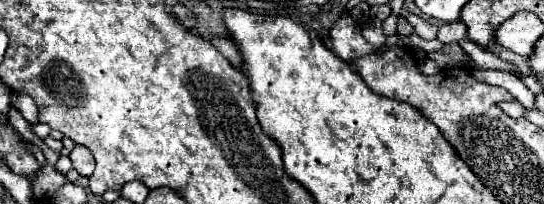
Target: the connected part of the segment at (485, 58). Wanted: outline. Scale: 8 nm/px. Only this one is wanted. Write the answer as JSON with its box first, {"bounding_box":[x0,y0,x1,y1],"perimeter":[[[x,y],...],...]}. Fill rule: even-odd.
{"bounding_box":[459,38,521,77],"perimeter":[[[466,38],[459,44],[463,50],[471,56],[477,68],[481,68],[482,70],[501,70],[509,72],[517,77],[521,76],[521,74],[511,63],[496,57],[495,54],[487,51],[469,39]]]}

